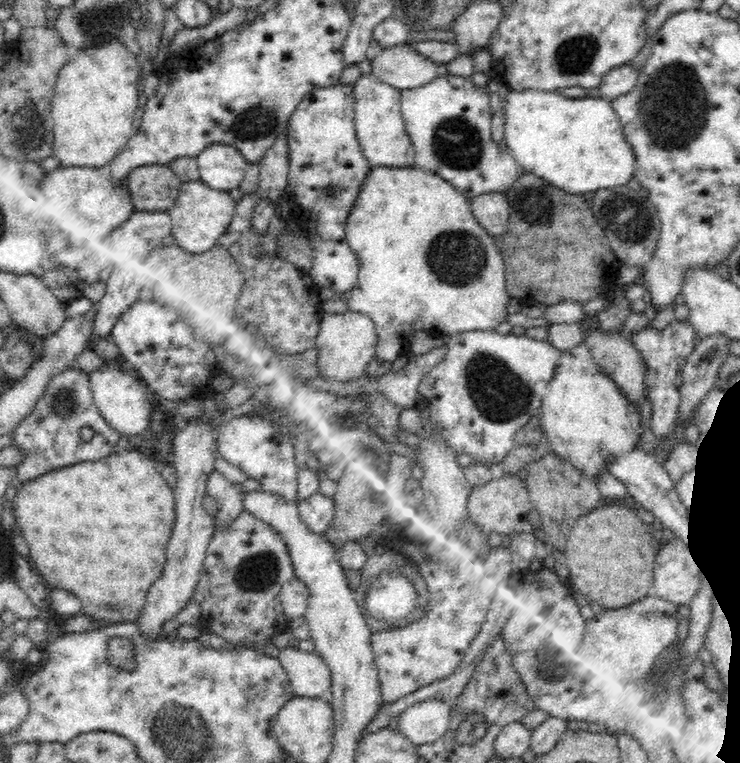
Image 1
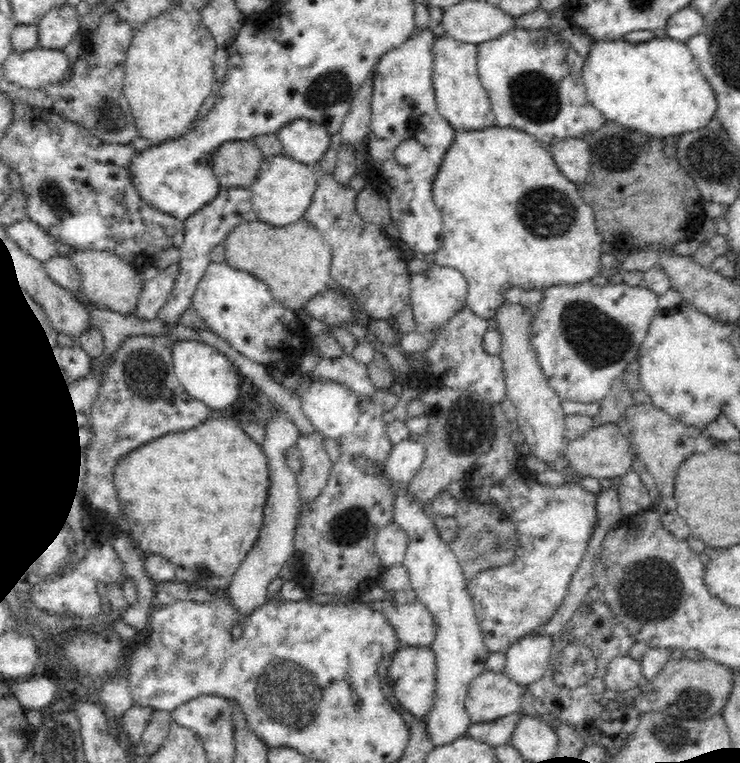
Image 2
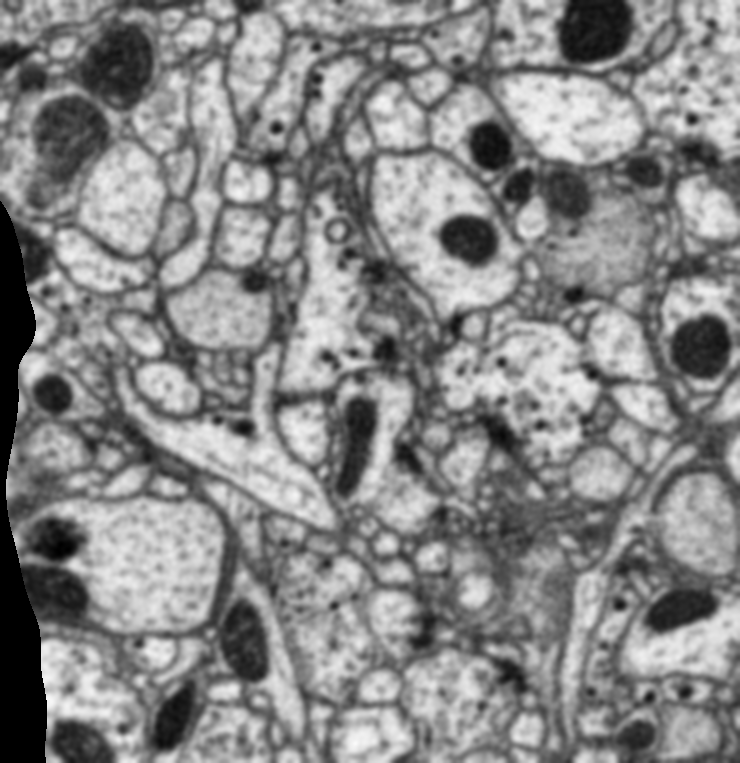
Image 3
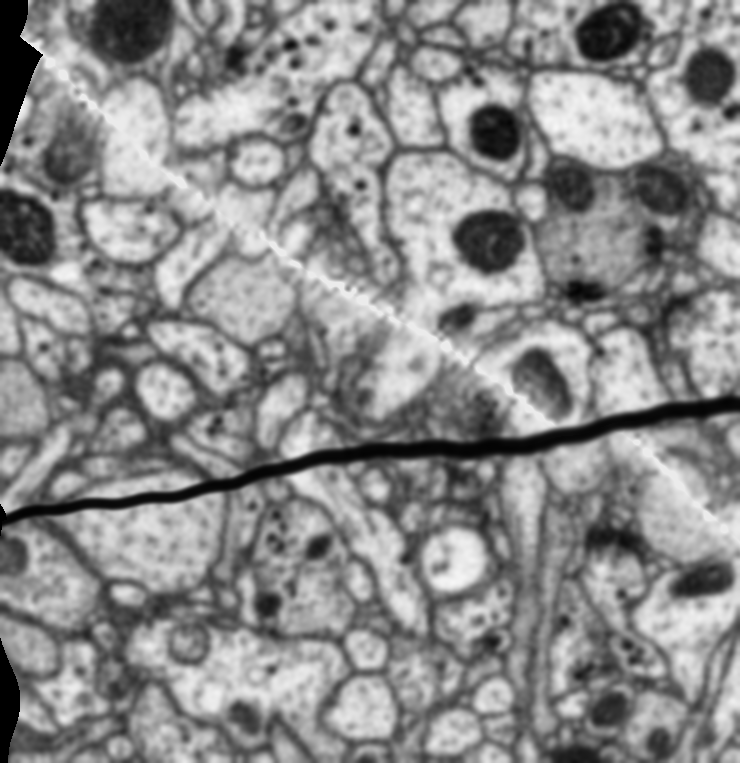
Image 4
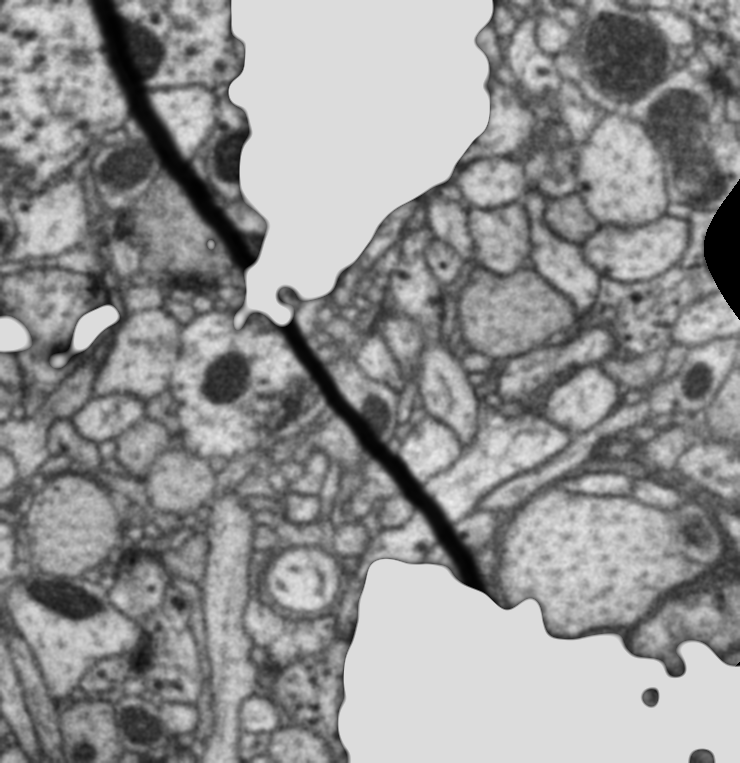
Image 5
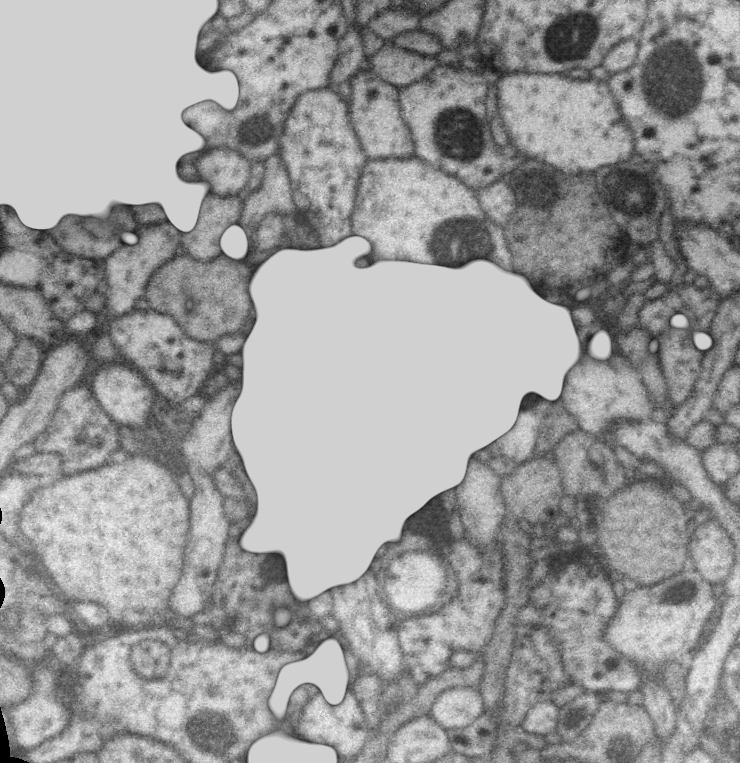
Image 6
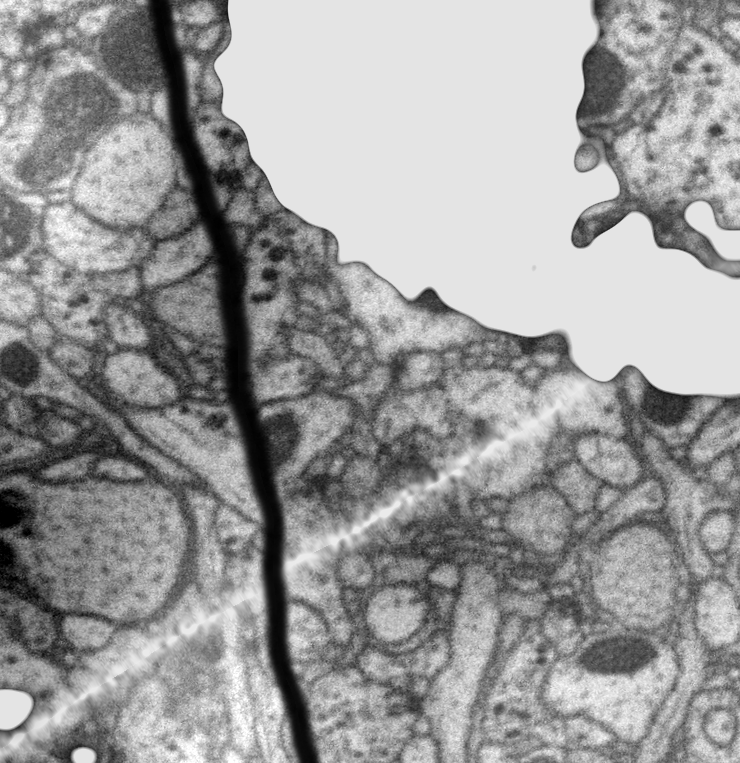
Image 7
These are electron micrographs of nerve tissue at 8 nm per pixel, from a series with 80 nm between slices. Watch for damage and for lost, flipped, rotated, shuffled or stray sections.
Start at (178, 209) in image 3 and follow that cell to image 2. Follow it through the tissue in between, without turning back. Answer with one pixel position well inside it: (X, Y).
(237, 164)

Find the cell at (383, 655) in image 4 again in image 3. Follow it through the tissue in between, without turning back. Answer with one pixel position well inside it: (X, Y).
(384, 686)

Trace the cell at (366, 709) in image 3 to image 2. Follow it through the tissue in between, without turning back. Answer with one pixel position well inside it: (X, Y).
(412, 676)

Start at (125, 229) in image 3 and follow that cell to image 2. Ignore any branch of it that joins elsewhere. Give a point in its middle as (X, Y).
(169, 69)

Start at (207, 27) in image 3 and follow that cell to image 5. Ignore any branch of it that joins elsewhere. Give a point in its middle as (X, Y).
(552, 35)

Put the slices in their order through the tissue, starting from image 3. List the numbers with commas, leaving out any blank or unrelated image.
3, 7, 5, 4, 6, 1, 2

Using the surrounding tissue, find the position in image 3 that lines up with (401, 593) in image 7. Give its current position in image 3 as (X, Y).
(479, 571)

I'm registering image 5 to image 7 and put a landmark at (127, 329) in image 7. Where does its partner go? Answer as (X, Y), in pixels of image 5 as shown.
(599, 337)

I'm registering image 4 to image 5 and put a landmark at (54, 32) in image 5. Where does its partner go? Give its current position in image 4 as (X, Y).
(732, 48)

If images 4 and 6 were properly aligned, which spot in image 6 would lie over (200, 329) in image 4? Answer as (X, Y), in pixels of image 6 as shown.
(153, 321)

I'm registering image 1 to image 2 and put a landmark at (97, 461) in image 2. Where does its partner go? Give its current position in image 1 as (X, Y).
(10, 489)

